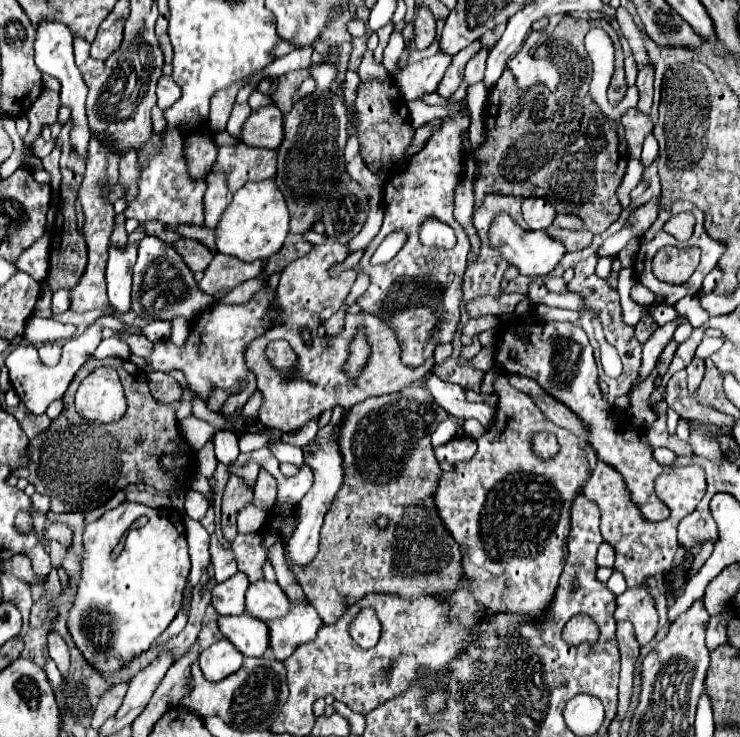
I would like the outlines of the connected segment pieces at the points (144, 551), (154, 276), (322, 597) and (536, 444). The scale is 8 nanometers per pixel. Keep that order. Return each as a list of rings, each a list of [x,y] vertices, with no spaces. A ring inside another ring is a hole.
[[[123,502],[121,506],[103,512],[99,520],[91,522],[83,532],[81,576],[77,582],[75,602],[67,616],[69,634],[89,666],[93,666],[101,676],[111,676],[127,662],[149,650],[155,638],[171,624],[171,620],[179,612],[189,568],[191,560],[185,540],[183,518],[177,510],[153,510],[137,502]],[[139,516],[147,516],[149,522],[141,528],[131,530],[126,537],[121,556],[117,560],[111,560],[111,550],[117,546],[129,524]]]
[[[145,236],[139,244],[137,264],[133,268],[133,292],[131,292],[131,308],[139,318],[145,320],[171,320],[175,316],[193,318],[213,304],[213,296],[205,296],[197,292],[197,282],[193,272],[181,264],[181,258],[169,244],[155,236]]]
[[[405,388],[395,394],[367,398],[365,402],[355,404],[349,410],[349,416],[345,416],[345,424],[337,430],[343,450],[345,484],[325,516],[319,552],[313,564],[301,572],[303,592],[325,624],[333,624],[333,620],[345,612],[345,606],[353,604],[353,600],[365,592],[377,592],[377,588],[385,588],[385,592],[401,592],[403,596],[449,592],[449,588],[457,584],[455,580],[461,578],[461,552],[457,542],[445,528],[441,528],[441,518],[431,504],[433,488],[441,474],[439,462],[433,456],[431,434],[445,418],[447,412],[423,388]],[[377,516],[389,518],[385,530],[377,530]]]
[[[535,432],[533,438],[531,438],[531,446],[533,446],[533,452],[541,460],[549,460],[549,458],[553,458],[559,452],[559,442],[549,432]]]

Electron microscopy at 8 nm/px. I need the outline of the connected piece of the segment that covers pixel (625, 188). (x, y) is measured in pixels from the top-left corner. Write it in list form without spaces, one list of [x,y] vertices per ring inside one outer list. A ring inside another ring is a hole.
[[[637,158],[637,160],[629,160],[627,170],[625,170],[625,176],[623,176],[623,180],[621,180],[621,188],[619,188],[619,203],[622,209],[629,206],[631,202],[631,190],[639,184],[641,174],[643,174],[643,164],[641,164],[641,160],[639,160],[639,158]]]

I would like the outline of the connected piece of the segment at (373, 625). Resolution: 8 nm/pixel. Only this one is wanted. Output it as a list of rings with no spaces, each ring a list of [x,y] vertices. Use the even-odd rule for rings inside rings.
[[[361,608],[359,614],[355,616],[355,620],[351,622],[349,632],[361,648],[373,648],[373,644],[377,644],[379,634],[381,634],[381,624],[379,624],[375,610],[373,608]]]

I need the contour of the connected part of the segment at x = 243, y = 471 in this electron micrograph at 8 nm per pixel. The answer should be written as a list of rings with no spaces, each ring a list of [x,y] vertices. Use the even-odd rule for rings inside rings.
[[[249,460],[242,467],[237,467],[235,465],[230,465],[229,467],[230,475],[240,477],[251,488],[254,488],[256,484],[259,471],[258,464],[253,460]]]

